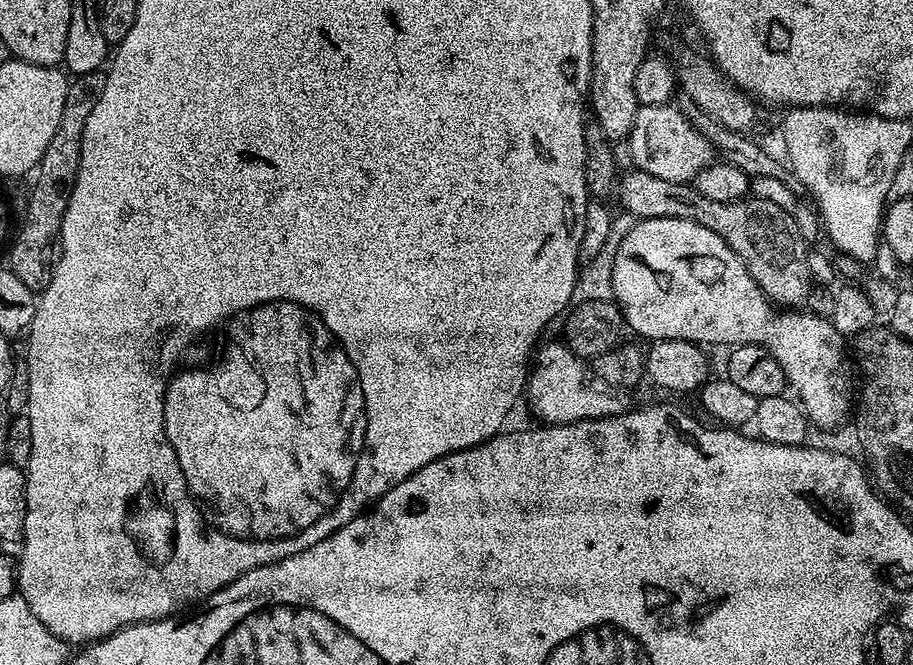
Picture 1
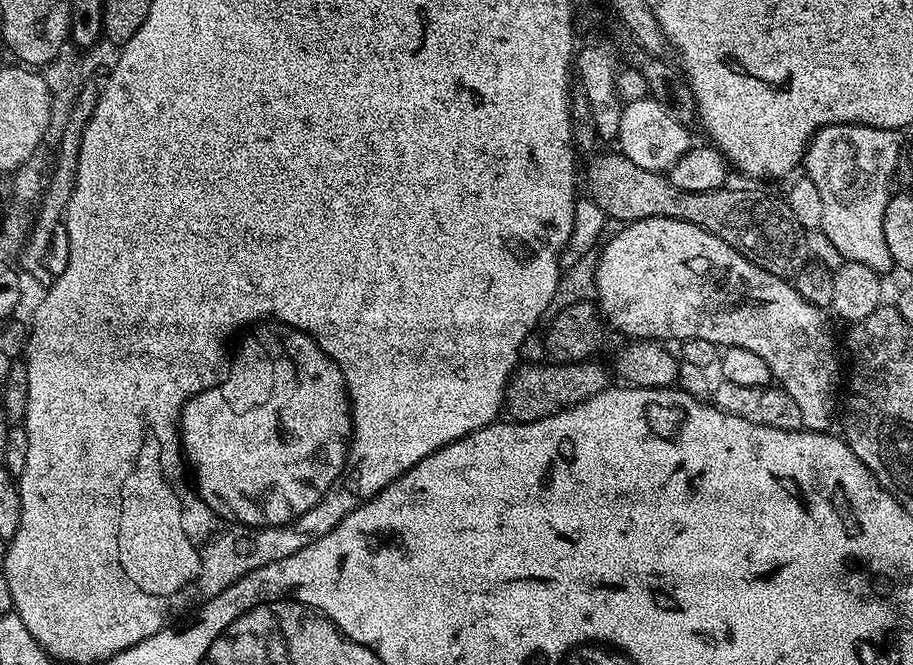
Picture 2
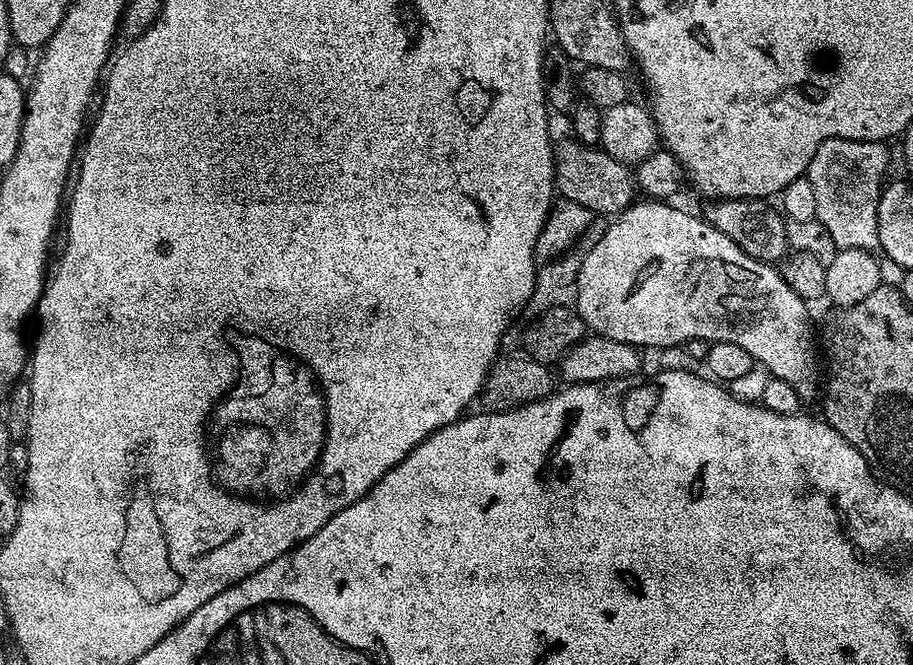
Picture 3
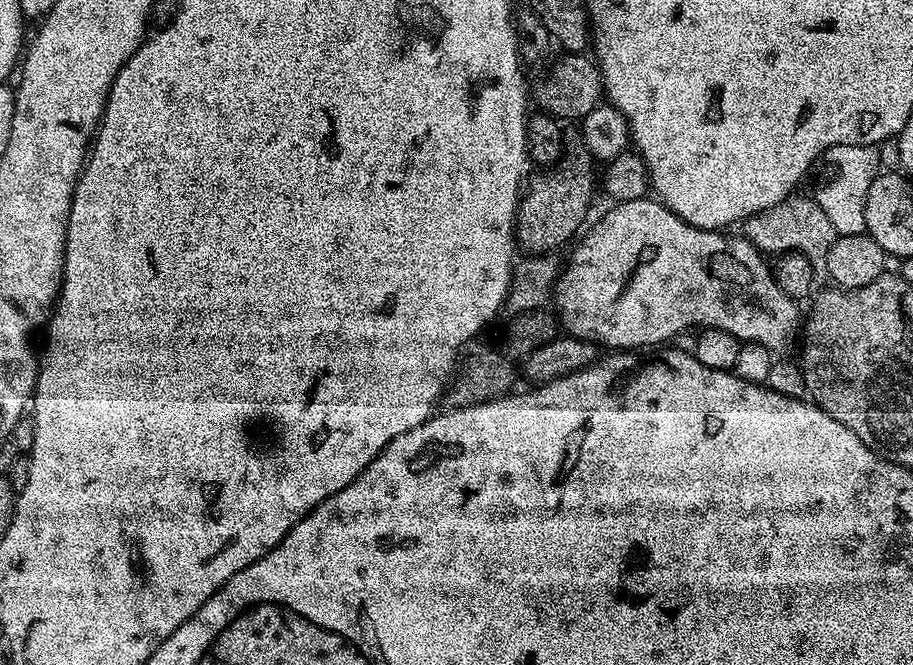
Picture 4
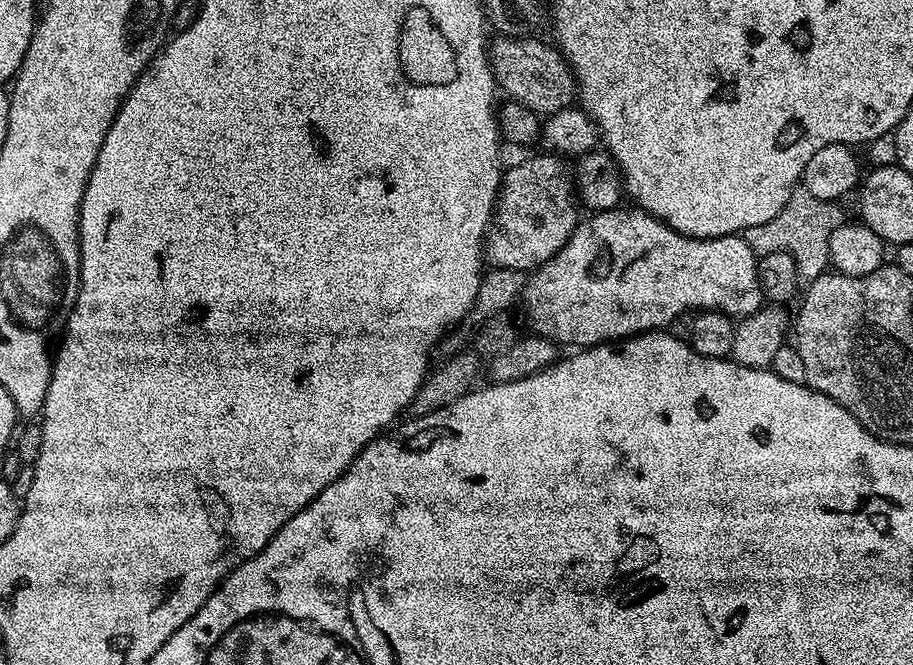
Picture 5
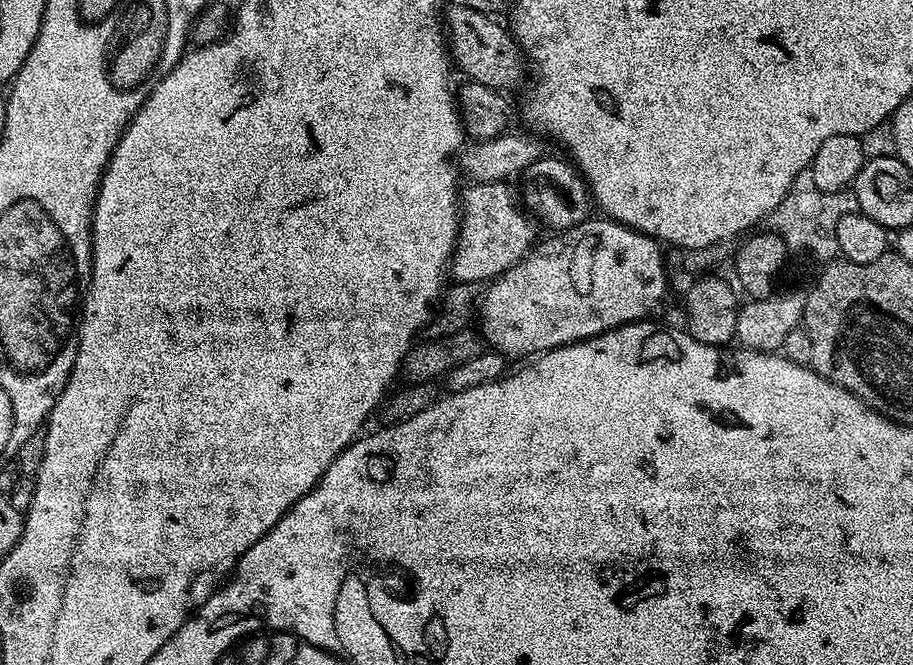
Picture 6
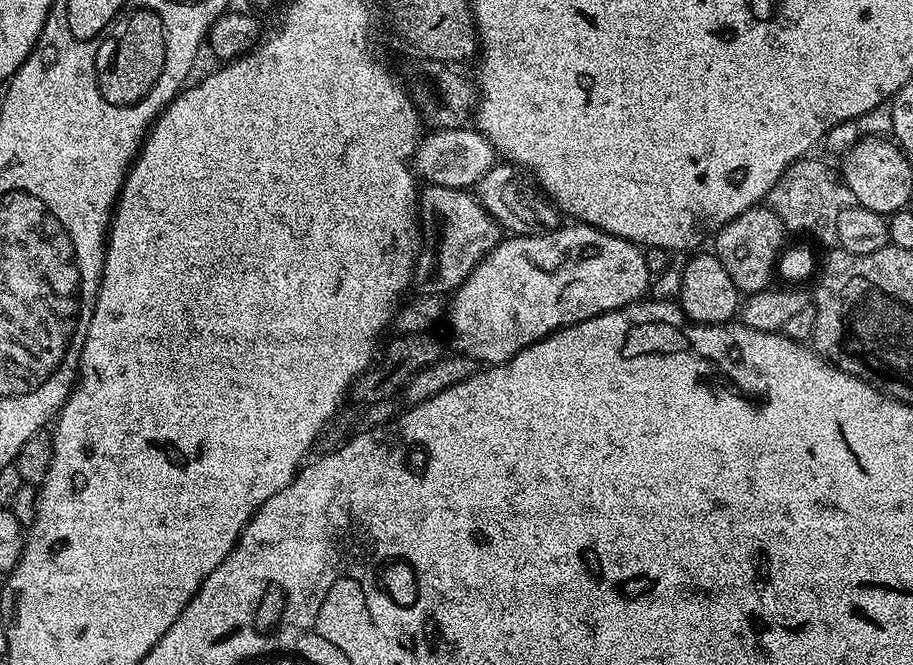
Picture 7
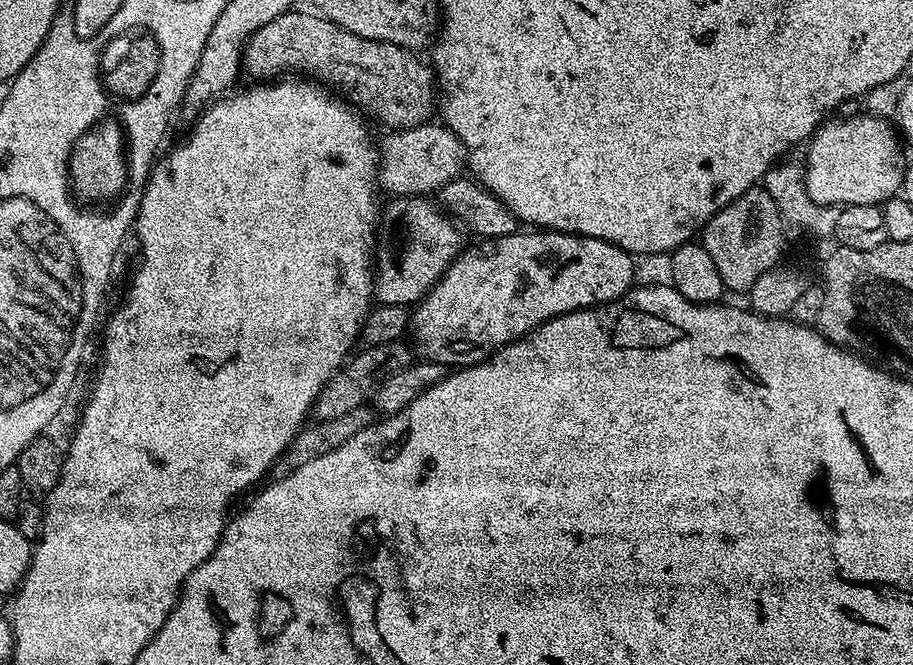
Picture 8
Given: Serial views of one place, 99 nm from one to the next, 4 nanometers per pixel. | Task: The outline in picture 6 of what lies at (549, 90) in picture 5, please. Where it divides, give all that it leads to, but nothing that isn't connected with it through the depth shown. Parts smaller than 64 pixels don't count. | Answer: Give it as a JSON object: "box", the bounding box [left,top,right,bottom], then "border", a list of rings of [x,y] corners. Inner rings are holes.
{"box":[446,2,526,90],"border":[[[457,2],[446,12],[446,28],[450,33],[450,55],[455,67],[465,72],[469,81],[490,86],[497,90],[509,90],[520,84],[526,69],[526,57],[520,51],[511,31],[491,15],[484,15],[476,9],[468,8],[463,2]]]}

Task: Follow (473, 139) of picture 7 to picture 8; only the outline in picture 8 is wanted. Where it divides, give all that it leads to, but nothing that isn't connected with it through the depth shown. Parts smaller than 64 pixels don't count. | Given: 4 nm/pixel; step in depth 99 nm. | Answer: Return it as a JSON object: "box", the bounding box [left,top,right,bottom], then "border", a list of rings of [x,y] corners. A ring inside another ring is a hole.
{"box":[378,122,466,197],"border":[[[440,122],[401,128],[388,134],[382,144],[382,167],[378,180],[393,197],[423,196],[439,193],[446,182],[457,179],[466,164],[466,153],[460,139]]]}

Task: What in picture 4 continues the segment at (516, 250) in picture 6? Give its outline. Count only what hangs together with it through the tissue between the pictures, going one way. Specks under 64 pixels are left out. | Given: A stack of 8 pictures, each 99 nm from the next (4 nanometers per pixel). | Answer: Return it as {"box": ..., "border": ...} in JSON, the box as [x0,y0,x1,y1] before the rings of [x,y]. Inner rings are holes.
{"box":[516,125,594,254],"border":[[[567,125],[562,132],[562,142],[566,155],[563,163],[551,170],[541,171],[544,172],[541,176],[533,175],[520,197],[520,208],[516,212],[516,239],[519,247],[523,251],[525,248],[528,254],[552,254],[557,251],[555,248],[562,247],[567,240],[575,241],[585,227],[584,219],[592,204],[591,166],[594,161],[579,127]]]}

